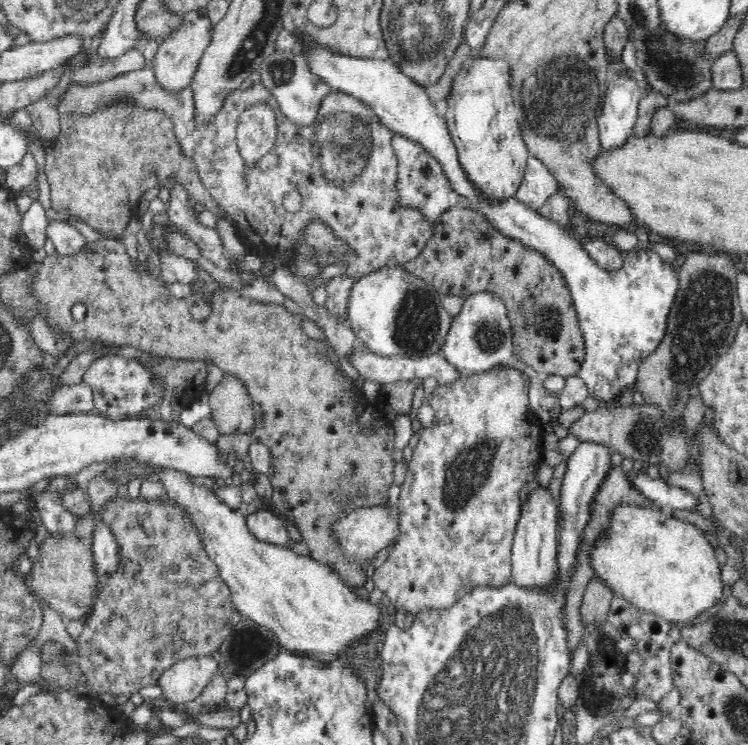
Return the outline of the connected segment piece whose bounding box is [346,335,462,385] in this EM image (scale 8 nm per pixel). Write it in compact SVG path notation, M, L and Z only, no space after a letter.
M357 335L354 338L354 346L352 346L352 350L348 352L346 359L352 363L352 367L356 370L356 375L361 382L370 380L377 382L380 385L402 380L412 380L414 378L424 379L428 378L428 376L436 378L439 385L450 384L450 382L458 380L458 376L462 373L447 362L444 355L440 353L420 358L408 358L400 355L391 357L380 356L379 354L372 352Z

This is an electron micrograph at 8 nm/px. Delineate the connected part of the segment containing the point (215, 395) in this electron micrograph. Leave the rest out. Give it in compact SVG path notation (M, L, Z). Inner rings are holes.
M224 374L208 400L220 435L253 430L253 400L240 379Z

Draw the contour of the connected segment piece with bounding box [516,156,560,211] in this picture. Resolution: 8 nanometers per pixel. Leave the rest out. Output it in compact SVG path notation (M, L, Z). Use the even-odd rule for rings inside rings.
M530 156L522 180L522 186L516 194L517 200L522 202L527 208L537 211L543 208L546 200L560 190L554 176L549 172L546 165L541 160Z

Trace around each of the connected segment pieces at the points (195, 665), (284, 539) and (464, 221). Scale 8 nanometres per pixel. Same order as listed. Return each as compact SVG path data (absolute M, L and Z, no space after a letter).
M211 656L186 658L168 668L159 680L163 697L173 704L199 701L215 676L218 664Z
M259 510L246 517L247 527L262 543L288 546L290 536L284 521L270 511Z
M464 202L439 216L438 222L434 224L434 236L427 242L422 253L414 260L406 262L402 270L424 279L442 296L455 294L465 299L475 292L494 292L508 309L508 319L512 324L513 353L518 360L522 360L526 366L534 368L542 376L558 374L566 379L577 374L584 360L584 339L571 292L561 272L542 253L502 235L490 220L486 220L486 217Z

